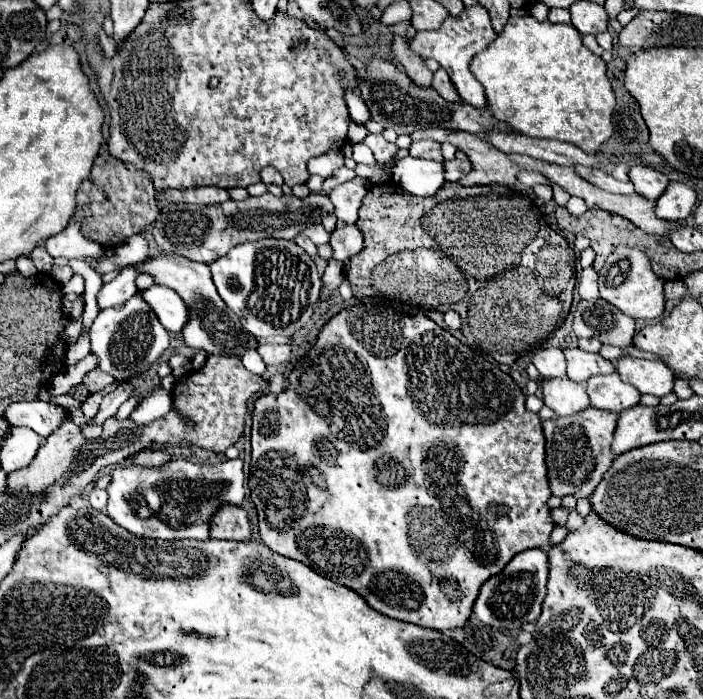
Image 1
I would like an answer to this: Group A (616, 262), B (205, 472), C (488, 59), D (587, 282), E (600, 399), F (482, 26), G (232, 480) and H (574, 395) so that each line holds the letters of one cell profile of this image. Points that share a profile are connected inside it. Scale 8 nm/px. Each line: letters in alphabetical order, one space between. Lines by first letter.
A
B G
C
D
E
F
H

